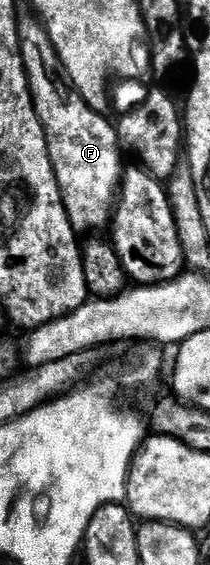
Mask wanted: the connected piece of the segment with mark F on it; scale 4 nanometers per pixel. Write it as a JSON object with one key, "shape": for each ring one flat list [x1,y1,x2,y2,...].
{"shape":[[19,19,18,33,36,114,46,131,48,154,52,158,66,212,75,232,97,233,102,230,98,228,111,223,122,183,124,163,118,129,111,121,110,124,106,121,103,113,92,110,92,106,80,98,64,70,64,62,60,62,60,54,56,54,56,46,52,46,52,38,48,38,45,28,37,19]]}

